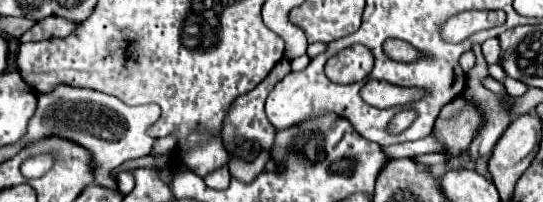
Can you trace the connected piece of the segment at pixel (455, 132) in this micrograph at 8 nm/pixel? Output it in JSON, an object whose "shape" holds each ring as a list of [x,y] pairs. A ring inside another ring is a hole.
{"shape":[[[468,108],[456,116],[452,122],[436,120],[436,132],[446,142],[448,156],[458,156],[462,150],[466,150],[474,138],[474,128],[478,128],[478,116],[474,116],[474,108]]]}

